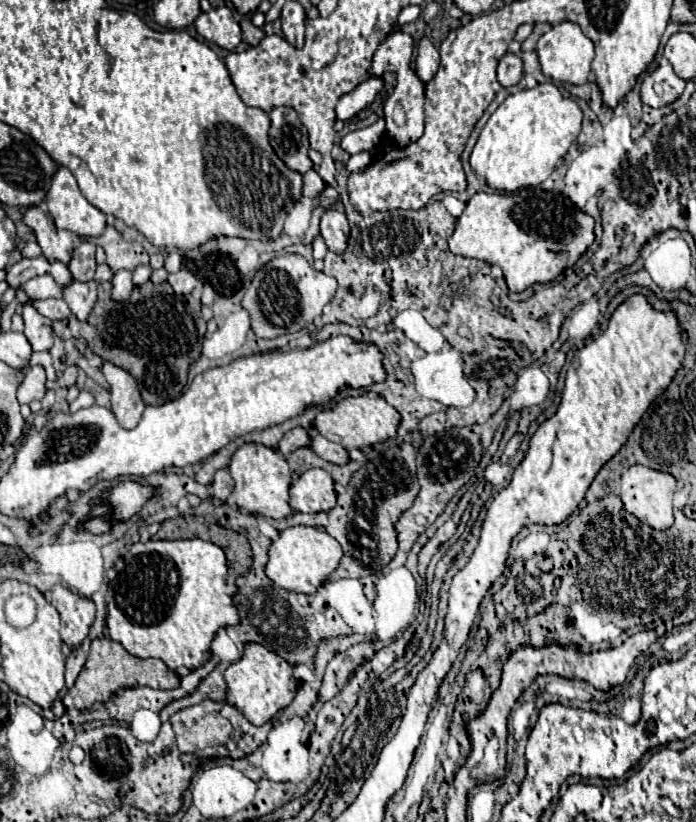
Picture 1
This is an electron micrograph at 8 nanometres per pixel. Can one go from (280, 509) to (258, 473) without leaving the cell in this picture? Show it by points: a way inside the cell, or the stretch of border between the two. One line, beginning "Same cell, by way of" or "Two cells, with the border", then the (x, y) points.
Same cell, by way of (275, 501)

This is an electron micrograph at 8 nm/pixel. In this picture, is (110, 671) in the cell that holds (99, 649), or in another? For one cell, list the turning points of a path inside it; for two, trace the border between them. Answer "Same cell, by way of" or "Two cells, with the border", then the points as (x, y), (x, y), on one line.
Same cell, by way of (105, 657)

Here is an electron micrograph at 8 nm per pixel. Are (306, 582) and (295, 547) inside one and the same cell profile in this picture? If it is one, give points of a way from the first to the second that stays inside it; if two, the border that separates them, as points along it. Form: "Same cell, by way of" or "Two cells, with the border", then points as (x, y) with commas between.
Same cell, by way of (302, 565)

